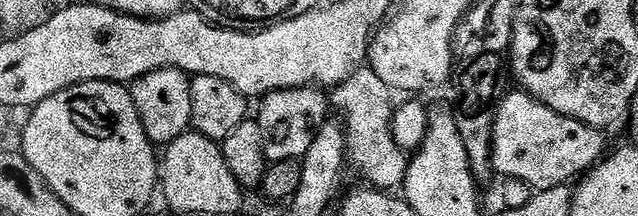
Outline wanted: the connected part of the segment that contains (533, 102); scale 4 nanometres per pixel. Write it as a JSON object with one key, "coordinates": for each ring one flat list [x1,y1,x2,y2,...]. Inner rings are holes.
{"coordinates":[[523,89,499,100,492,130,492,169,504,179,526,181,533,192,571,184,592,170,604,157,605,132,587,127,538,101]]}

